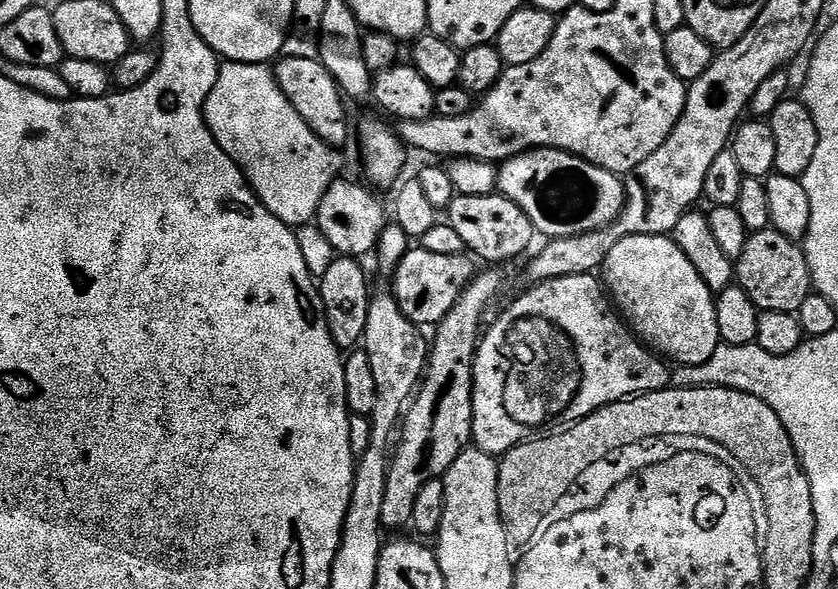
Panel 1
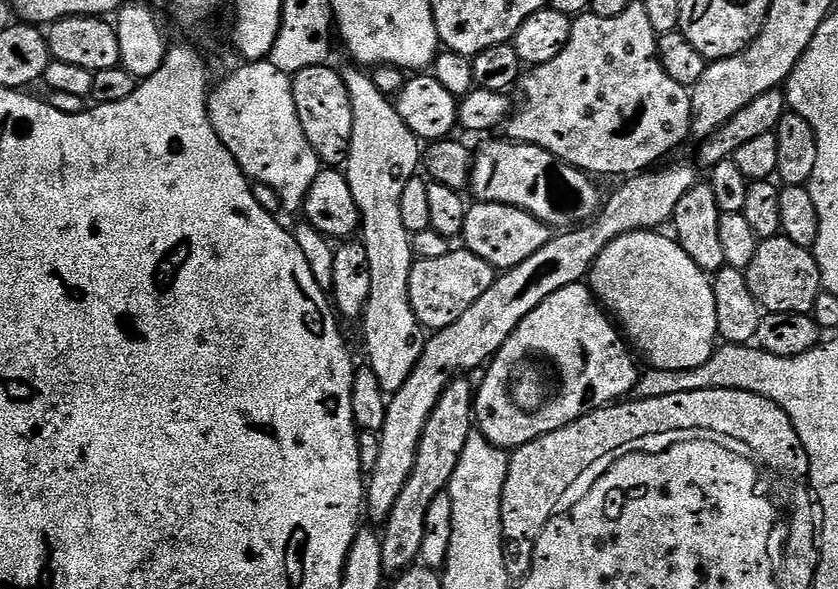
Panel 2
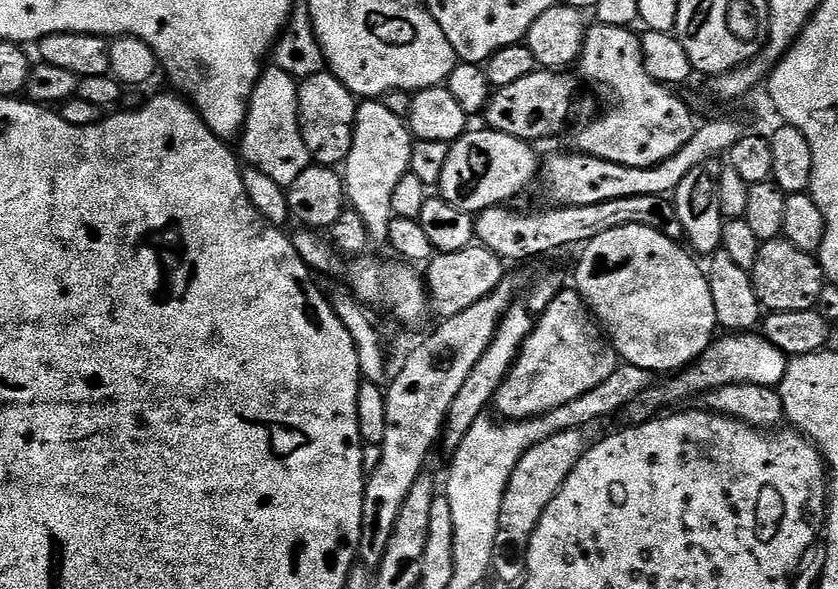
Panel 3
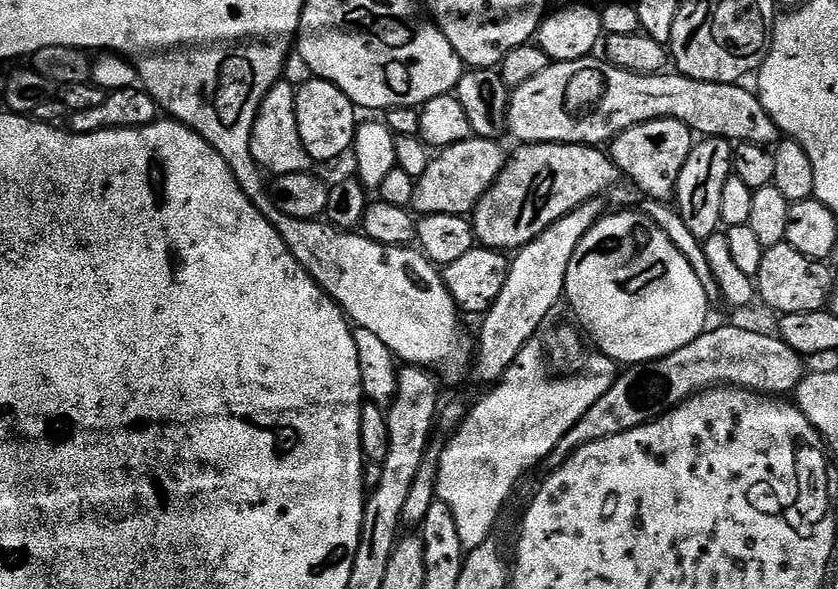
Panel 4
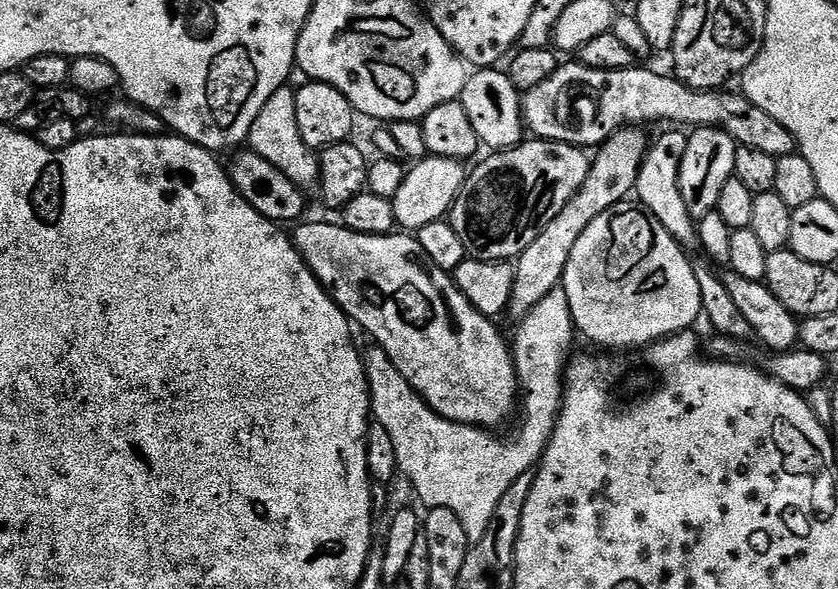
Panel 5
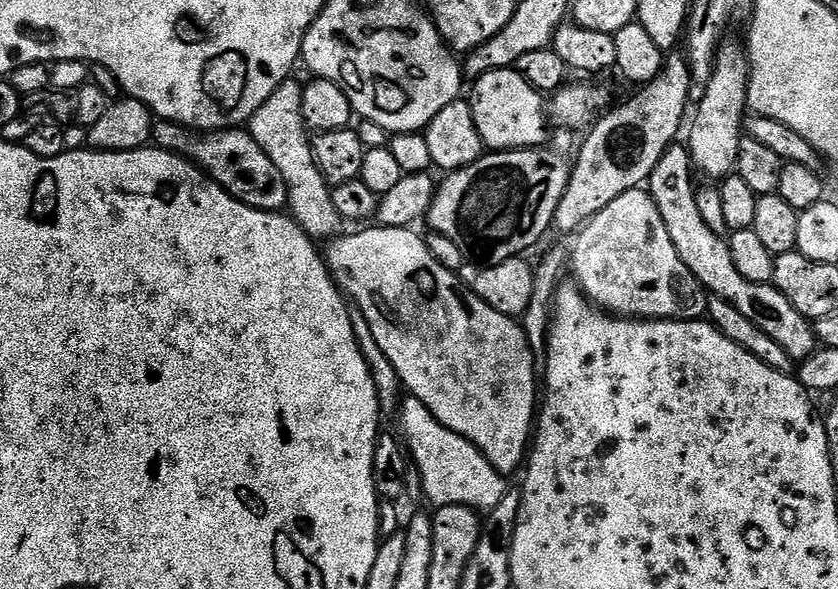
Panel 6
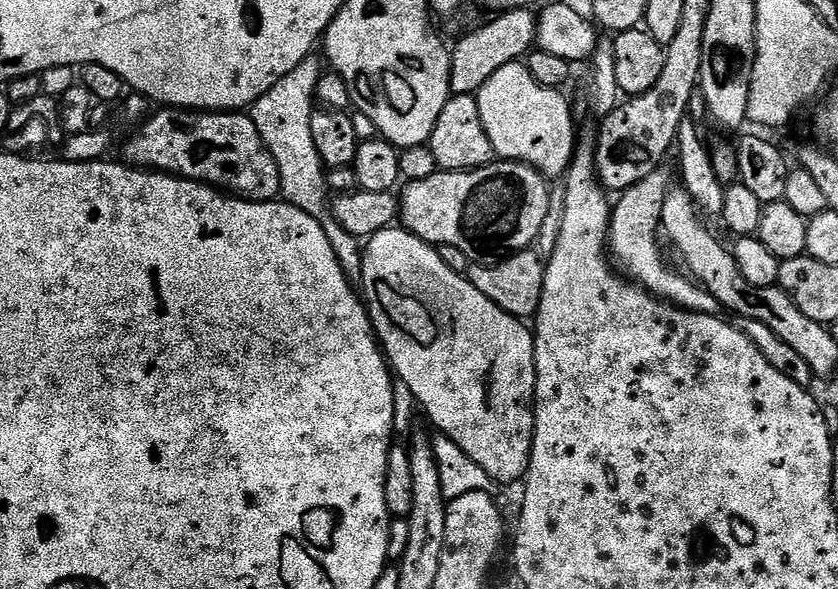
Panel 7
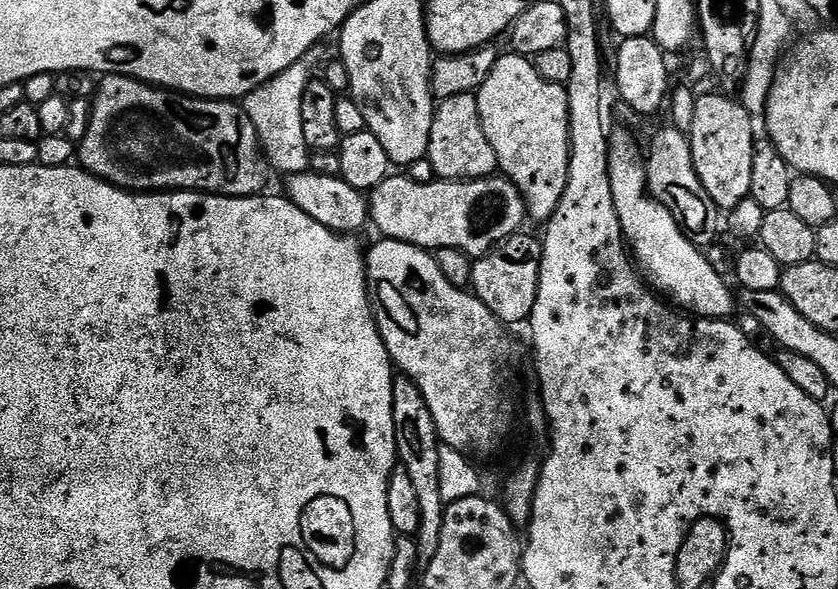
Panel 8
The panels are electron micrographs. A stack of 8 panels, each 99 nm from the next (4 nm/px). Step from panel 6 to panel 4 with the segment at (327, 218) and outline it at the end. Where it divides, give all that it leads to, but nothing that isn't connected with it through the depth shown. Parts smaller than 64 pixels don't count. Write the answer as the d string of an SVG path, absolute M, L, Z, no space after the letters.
M299 54L289 55L284 64L283 81L275 84L260 104L256 121L252 127L252 156L261 169L272 174L285 172L306 172L310 168L310 159L298 132L298 121L295 118L295 98L297 87L313 77L306 62Z

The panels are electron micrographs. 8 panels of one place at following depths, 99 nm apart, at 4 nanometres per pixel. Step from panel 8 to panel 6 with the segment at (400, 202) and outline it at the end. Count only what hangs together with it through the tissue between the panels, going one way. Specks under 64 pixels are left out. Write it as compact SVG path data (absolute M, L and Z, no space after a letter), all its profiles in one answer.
M541 146L519 150L492 150L470 166L447 173L443 177L445 180L439 181L436 197L432 199L426 217L429 229L450 238L450 242L463 250L469 261L481 266L524 256L527 248L534 247L543 238L544 231L553 227L558 202L562 202L562 194L566 194L566 186L572 173L569 161L564 161L550 149L551 147Z

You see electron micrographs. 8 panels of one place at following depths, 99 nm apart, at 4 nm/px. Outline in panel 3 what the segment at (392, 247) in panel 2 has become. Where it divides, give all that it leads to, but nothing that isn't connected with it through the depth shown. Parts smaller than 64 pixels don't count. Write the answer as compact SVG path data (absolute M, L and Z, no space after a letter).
M368 98L357 105L348 155L342 162L345 199L366 224L369 241L385 245L393 217L394 189L412 169L416 140L407 121L390 112L383 101Z

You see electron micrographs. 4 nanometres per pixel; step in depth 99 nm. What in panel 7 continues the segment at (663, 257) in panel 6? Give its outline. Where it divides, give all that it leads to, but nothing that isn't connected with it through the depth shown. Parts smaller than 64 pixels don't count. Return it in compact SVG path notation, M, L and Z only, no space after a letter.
M664 166L657 168L654 174L647 175L642 182L635 183L634 186L619 195L617 199L619 202L613 205L609 224L609 251L621 273L639 283L642 288L653 295L691 312L717 316L722 310L717 299L700 285L695 284L689 277L684 278L671 272L662 258L658 246L658 233L661 229L660 218L666 194L672 187L670 174L666 169L667 167Z

